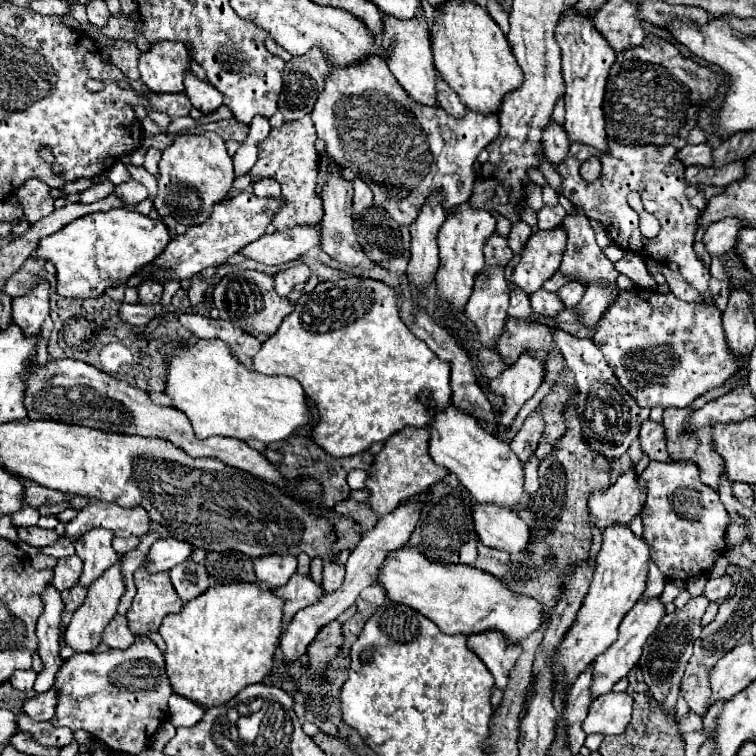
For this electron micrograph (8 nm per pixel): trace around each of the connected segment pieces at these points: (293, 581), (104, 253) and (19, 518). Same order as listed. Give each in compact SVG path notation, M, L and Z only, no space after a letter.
M296 572L288 580L288 584L276 588L274 594L284 600L284 624L288 624L298 610L306 608L308 604L314 604L314 600L318 600L324 594L324 590L312 580L310 574Z
M114 208L108 212L86 214L74 222L70 222L62 230L54 232L52 236L46 236L44 240L40 240L40 248L36 250L36 256L44 258L48 262L54 262L56 278L58 278L56 292L60 296L64 296L64 298L96 298L110 286L126 284L128 278L134 276L142 266L154 262L164 252L164 248L168 246L170 240L172 240L170 230L166 228L166 224L162 220L152 220L136 210Z
M24 506L20 512L16 512L16 516L12 516L16 528L20 528L20 526L34 526L38 522L38 518L40 518L40 512L34 506Z

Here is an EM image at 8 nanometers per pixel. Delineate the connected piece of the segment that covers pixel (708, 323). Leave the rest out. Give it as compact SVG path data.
M632 288L632 290L620 290L620 296L612 308L606 310L606 314L600 320L600 328L592 338L596 346L602 350L604 358L616 372L616 378L632 396L636 402L644 408L684 408L692 400L696 400L700 394L724 384L736 370L740 358L736 358L726 342L724 326L722 326L722 312L712 308L700 308L696 302L682 302L672 292L662 294L656 290L644 290L644 288Z

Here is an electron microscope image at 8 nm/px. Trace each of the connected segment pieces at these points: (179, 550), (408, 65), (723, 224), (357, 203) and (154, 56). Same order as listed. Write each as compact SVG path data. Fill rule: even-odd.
M160 538L152 544L148 556L146 556L146 568L150 572L164 572L172 570L174 566L182 564L192 554L192 544L176 540L176 538Z
M420 6L418 14L412 20L400 20L394 16L384 16L384 34L382 44L388 48L388 66L396 80L402 84L402 88L420 104L434 106L436 104L436 68L432 62L432 50L430 50L430 32L424 18L424 10Z
M728 216L728 218L722 218L722 220L714 222L714 224L710 224L706 234L704 234L706 250L712 256L728 252L730 248L734 248L736 236L738 236L738 232L742 228L744 228L744 224L740 222L740 218L734 218L734 216Z
M358 178L354 180L354 204L352 204L352 210L354 210L354 216L360 216L362 210L370 208L374 204L372 200L372 190Z
M156 42L138 58L140 80L154 92L184 92L182 74L190 70L190 58L182 42Z

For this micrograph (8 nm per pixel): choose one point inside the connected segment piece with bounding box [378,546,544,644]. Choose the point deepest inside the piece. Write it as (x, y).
(462, 600)

